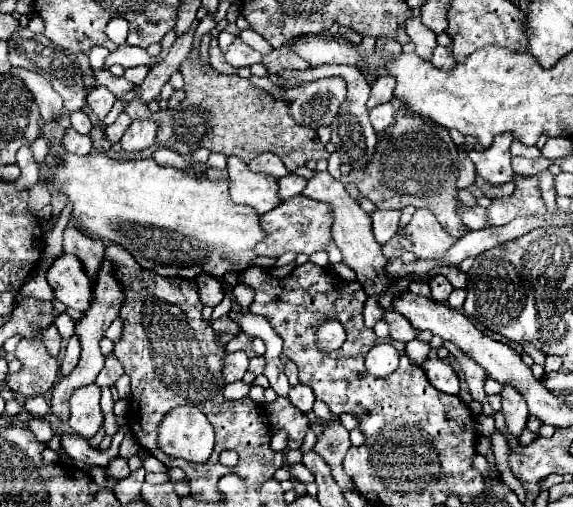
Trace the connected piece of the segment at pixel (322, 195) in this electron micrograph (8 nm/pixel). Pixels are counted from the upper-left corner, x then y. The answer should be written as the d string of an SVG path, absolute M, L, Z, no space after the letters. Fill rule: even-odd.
M327 170L325 172L315 172L313 178L307 180L307 186L305 186L305 190L301 194L307 196L307 198L319 200L319 202L327 202L331 206L331 212L333 212L331 232L333 232L335 244L339 246L339 250L343 254L343 264L347 264L357 274L357 280L363 286L367 296L383 294L385 288L389 284L393 284L393 280L385 276L385 268L387 268L389 260L383 256L381 246L373 238L369 214L347 194L343 184L339 180L335 180Z

